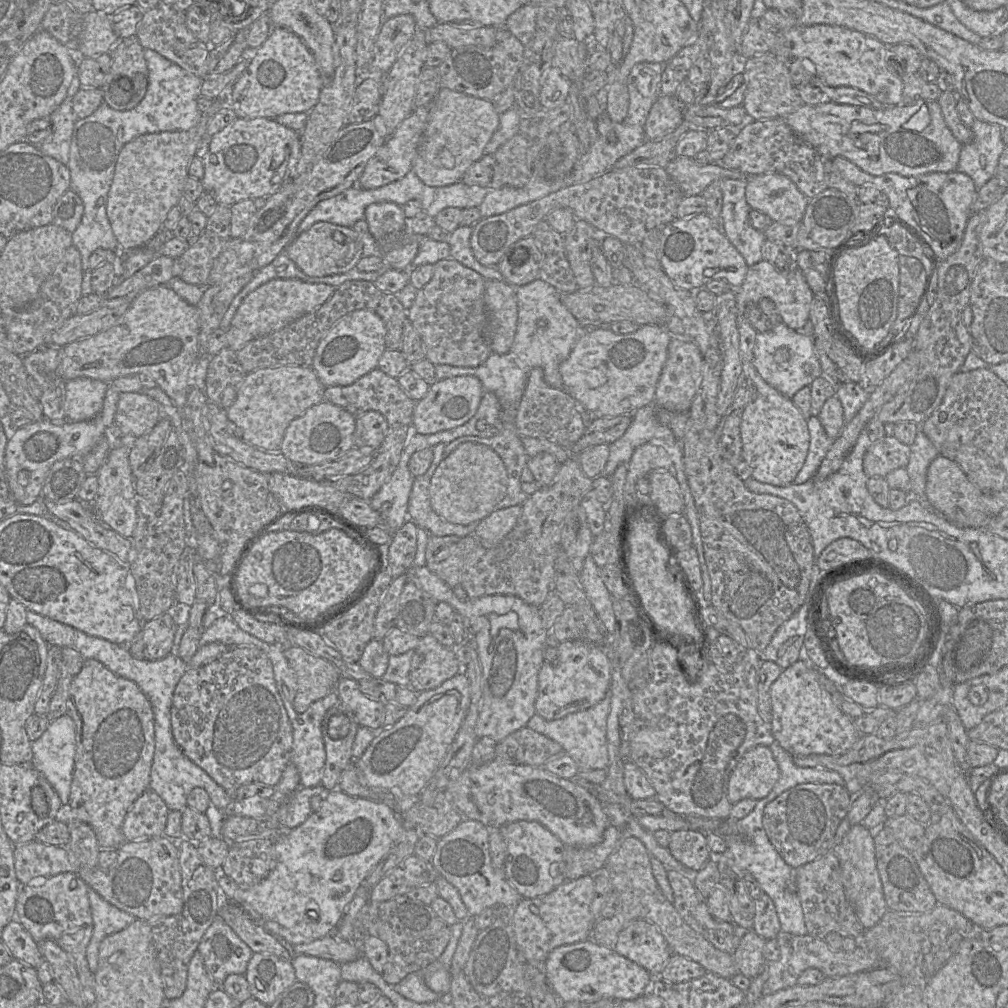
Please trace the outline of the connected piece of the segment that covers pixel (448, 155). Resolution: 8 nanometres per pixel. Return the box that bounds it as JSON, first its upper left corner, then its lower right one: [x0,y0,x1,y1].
[412,88,500,186]

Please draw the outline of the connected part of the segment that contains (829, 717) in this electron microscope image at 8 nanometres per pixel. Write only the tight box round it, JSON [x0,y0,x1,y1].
[770,660,861,756]

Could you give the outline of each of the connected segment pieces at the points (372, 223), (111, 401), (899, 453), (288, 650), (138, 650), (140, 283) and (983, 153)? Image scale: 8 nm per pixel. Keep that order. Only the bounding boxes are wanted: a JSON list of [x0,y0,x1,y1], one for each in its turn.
[[365,202,410,255],[5,386,120,505],[863,436,910,477],[283,646,340,713],[128,612,178,661],[107,255,175,299],[956,119,1006,189]]

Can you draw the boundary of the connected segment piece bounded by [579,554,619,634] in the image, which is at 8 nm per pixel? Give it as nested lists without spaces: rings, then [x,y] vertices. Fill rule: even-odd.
[[[590,554],[585,558],[579,575],[584,591],[602,621],[604,629],[613,634],[618,630],[619,624],[613,610],[612,596],[600,578],[599,568]]]

